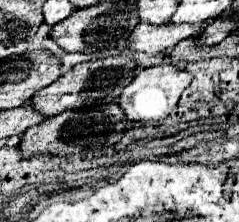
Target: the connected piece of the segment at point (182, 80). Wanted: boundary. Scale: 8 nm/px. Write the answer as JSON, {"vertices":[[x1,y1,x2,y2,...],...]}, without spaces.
{"vertices":[[160,64,160,66,144,68,132,80,132,84,128,84,124,88,124,92,120,96,120,108,126,112,126,118,132,122,142,122,142,124,160,122,172,112,172,108,180,100,180,94,184,92,186,86,190,86,190,82,192,82,192,74,186,70,178,70,172,64]]}

